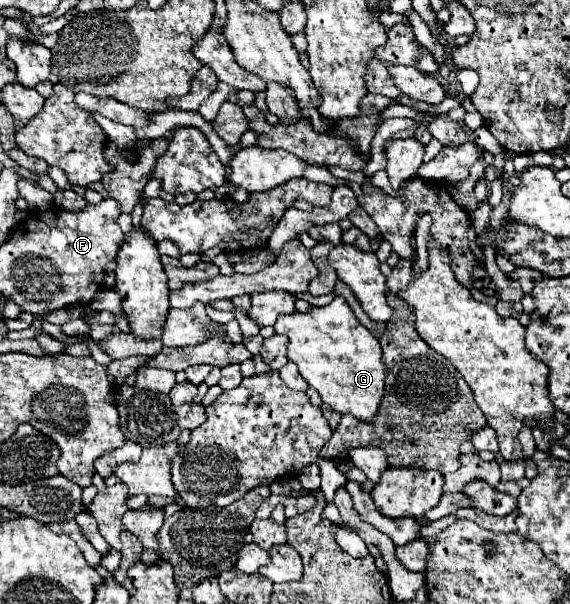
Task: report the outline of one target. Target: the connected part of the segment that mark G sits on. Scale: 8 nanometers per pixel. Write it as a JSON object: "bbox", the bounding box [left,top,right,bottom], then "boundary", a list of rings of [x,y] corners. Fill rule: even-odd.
{"bbox":[275,296,385,422],"boundary":[[[335,296],[331,304],[309,308],[307,312],[281,314],[275,322],[275,334],[289,338],[289,360],[299,366],[301,376],[319,392],[325,404],[339,414],[353,414],[371,422],[379,410],[385,390],[385,364],[379,340],[355,318],[343,296]]]}

